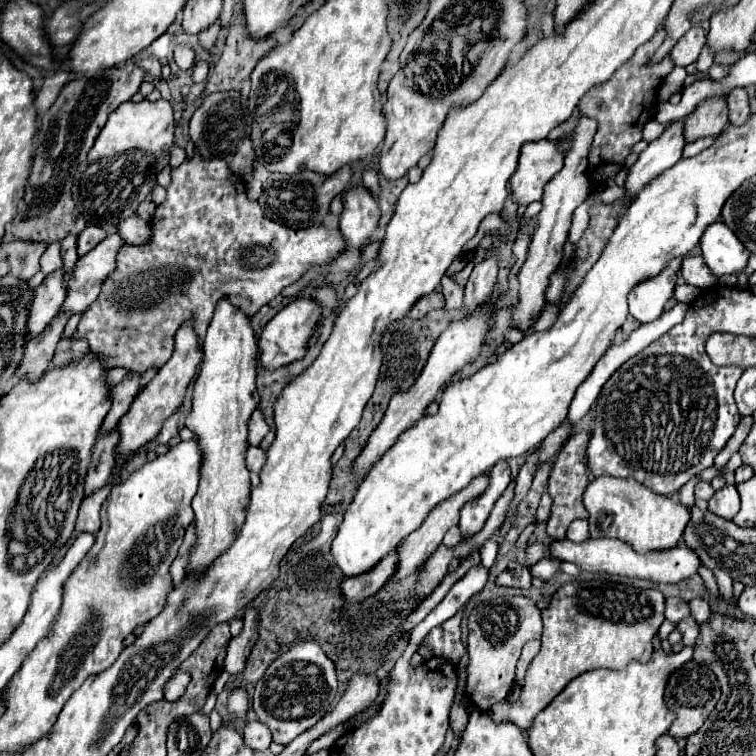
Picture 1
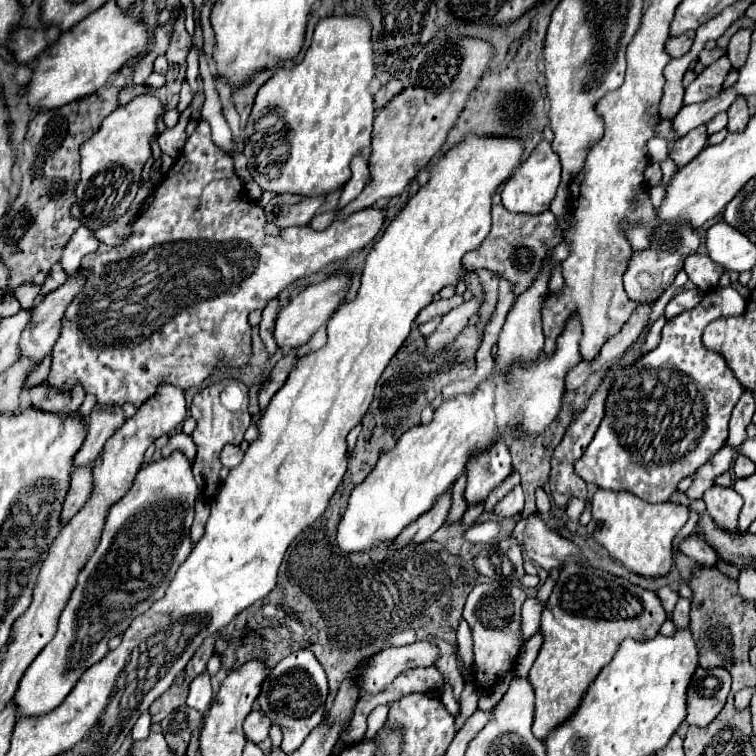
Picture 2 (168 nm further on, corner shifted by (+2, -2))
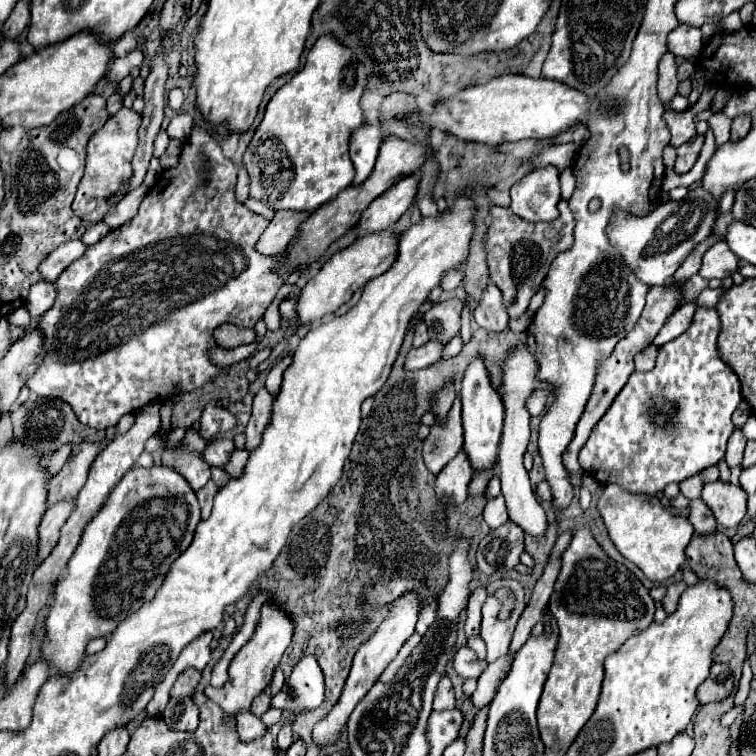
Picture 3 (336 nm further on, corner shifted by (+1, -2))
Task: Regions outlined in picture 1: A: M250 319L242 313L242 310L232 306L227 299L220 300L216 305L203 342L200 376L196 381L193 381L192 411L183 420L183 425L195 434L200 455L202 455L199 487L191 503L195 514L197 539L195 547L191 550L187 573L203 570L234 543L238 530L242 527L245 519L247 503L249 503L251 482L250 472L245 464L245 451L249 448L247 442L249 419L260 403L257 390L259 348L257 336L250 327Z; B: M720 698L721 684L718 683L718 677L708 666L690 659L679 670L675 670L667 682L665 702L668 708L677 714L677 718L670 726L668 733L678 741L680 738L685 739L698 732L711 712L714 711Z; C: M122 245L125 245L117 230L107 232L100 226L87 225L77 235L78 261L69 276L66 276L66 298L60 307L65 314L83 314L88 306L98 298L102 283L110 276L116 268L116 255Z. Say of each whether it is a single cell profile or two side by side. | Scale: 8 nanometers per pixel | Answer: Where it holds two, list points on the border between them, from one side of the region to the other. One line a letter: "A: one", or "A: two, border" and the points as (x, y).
A: one
B: one
C: two, border (109, 232), (88, 252), (79, 257)

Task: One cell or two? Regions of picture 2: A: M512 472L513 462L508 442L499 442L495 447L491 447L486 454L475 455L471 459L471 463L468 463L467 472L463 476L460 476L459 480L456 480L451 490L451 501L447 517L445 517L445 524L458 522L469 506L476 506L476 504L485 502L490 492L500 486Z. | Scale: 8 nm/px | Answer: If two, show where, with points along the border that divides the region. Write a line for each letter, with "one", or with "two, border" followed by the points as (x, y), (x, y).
A: two, border (466, 473), (463, 495), (464, 502), (468, 506)

